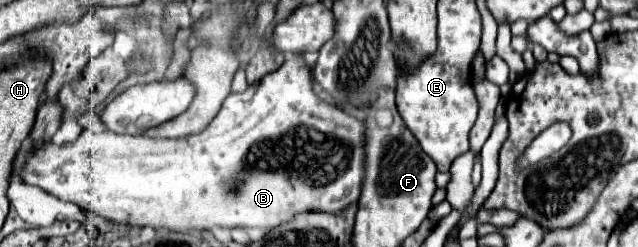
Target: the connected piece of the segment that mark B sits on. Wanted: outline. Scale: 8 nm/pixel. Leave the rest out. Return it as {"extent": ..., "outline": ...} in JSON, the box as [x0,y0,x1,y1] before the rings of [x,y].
{"extent":[18,57,366,231],"outline":[[[296,57],[296,59],[288,59],[282,65],[280,71],[270,73],[268,77],[264,77],[264,81],[258,81],[256,85],[248,85],[248,89],[244,93],[232,93],[230,97],[226,97],[218,115],[198,135],[176,139],[176,141],[160,141],[160,139],[150,139],[150,137],[144,137],[144,135],[132,137],[132,135],[116,135],[112,131],[92,133],[90,129],[86,129],[86,131],[82,131],[78,141],[72,143],[72,145],[58,147],[54,143],[48,143],[48,145],[34,149],[34,151],[28,151],[26,161],[24,161],[22,169],[18,171],[18,177],[24,183],[38,185],[44,191],[56,195],[58,199],[76,203],[84,211],[100,215],[100,217],[114,221],[114,223],[128,223],[128,225],[138,225],[138,227],[146,227],[146,225],[148,227],[164,227],[164,229],[170,229],[170,231],[188,231],[188,229],[204,231],[204,229],[210,229],[214,225],[218,225],[218,227],[268,227],[268,229],[272,229],[272,227],[276,227],[284,221],[290,221],[296,213],[304,213],[304,211],[338,213],[340,209],[358,201],[360,189],[362,189],[362,183],[364,183],[364,169],[366,169],[366,123],[362,119],[348,115],[346,111],[342,111],[336,105],[328,105],[328,103],[320,101],[318,95],[312,91],[310,71],[306,69],[302,57]]]}

